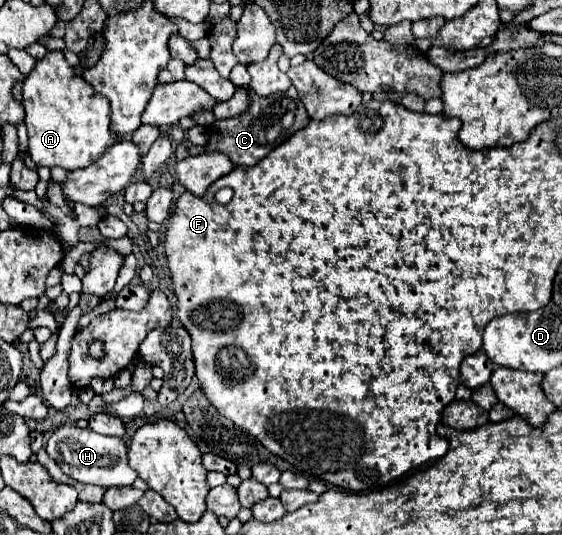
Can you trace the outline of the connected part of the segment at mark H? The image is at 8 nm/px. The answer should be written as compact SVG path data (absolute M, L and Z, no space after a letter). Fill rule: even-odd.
M75 424L59 426L45 446L47 454L59 464L59 468L81 484L99 484L103 488L111 486L131 486L137 474L127 464L127 446L117 436L103 436L91 428L79 428Z

